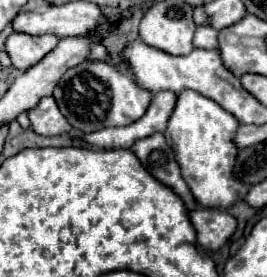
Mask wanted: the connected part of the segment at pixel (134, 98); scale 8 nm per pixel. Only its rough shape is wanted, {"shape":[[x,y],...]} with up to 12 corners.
{"shape":[[112,63],[68,69],[54,99],[84,133],[138,121],[154,93]]}

